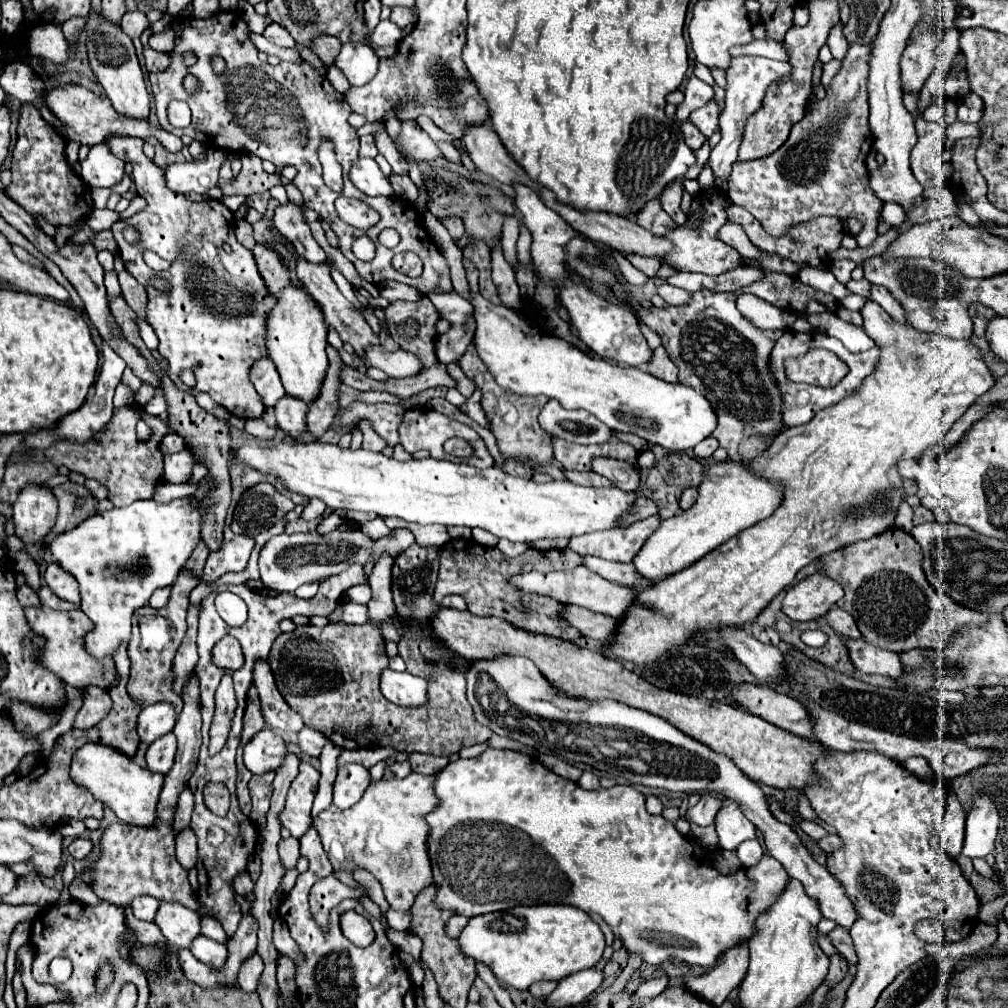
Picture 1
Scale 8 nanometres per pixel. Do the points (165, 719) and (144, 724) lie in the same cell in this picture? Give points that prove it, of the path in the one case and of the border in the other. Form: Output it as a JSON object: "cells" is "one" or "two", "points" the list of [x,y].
{"cells":"one","points":[[165,721],[147,720]]}

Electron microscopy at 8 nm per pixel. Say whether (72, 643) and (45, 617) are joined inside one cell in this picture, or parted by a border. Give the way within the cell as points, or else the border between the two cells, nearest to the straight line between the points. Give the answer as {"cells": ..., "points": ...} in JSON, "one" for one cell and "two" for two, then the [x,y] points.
{"cells":"one","points":[[63,629]]}

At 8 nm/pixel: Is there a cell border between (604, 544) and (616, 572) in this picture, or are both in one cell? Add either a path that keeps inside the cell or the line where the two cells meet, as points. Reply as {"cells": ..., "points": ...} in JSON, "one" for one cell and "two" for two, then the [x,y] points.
{"cells":"two","points":[[582,556],[589,554],[594,555],[595,557],[601,557],[601,559],[606,559],[607,561],[623,563],[632,562]]}

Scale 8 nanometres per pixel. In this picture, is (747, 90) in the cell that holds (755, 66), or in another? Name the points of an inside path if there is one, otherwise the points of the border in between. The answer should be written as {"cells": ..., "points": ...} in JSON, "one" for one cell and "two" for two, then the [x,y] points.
{"cells":"one","points":[[748,79]]}

